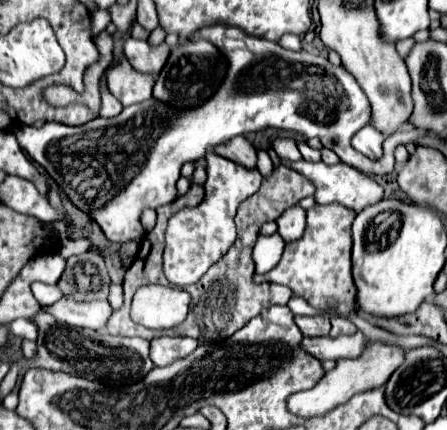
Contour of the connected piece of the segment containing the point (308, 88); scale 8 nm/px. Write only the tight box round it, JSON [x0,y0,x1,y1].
[17,24,429,244]

